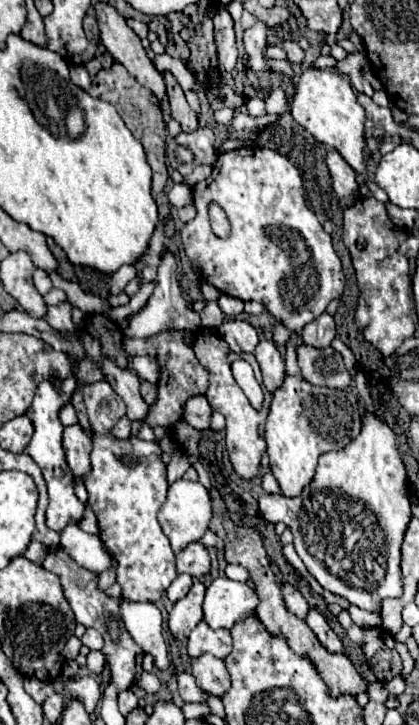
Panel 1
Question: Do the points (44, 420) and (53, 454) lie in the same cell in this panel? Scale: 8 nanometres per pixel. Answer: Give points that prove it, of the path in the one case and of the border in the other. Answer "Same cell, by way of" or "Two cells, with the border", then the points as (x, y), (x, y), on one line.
Same cell, by way of (47, 452)

